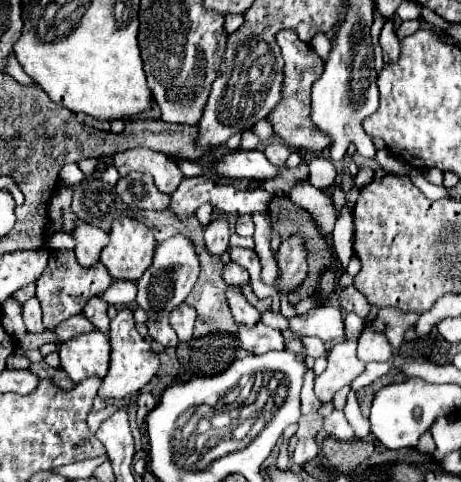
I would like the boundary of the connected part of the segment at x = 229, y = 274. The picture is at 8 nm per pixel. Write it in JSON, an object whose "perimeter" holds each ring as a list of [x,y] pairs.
{"perimeter":[[[226,263],[226,269],[222,271],[224,273],[224,281],[228,283],[228,285],[240,285],[240,283],[248,283],[250,281],[250,275],[248,275],[248,271],[244,269],[244,267],[240,267],[238,263]]]}

